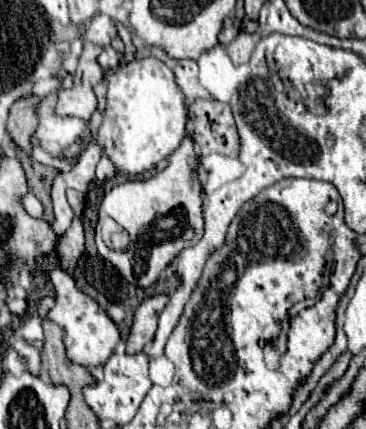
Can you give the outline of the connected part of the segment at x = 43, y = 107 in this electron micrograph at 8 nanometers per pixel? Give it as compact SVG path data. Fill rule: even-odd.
M49 93L41 97L41 103L37 107L37 131L35 137L39 139L39 145L43 151L47 151L51 157L65 159L69 165L77 165L81 159L81 153L91 143L91 129L85 119L79 117L59 117L55 113L57 105L57 93ZM81 141L81 151L77 155L67 157L65 151L75 143Z

